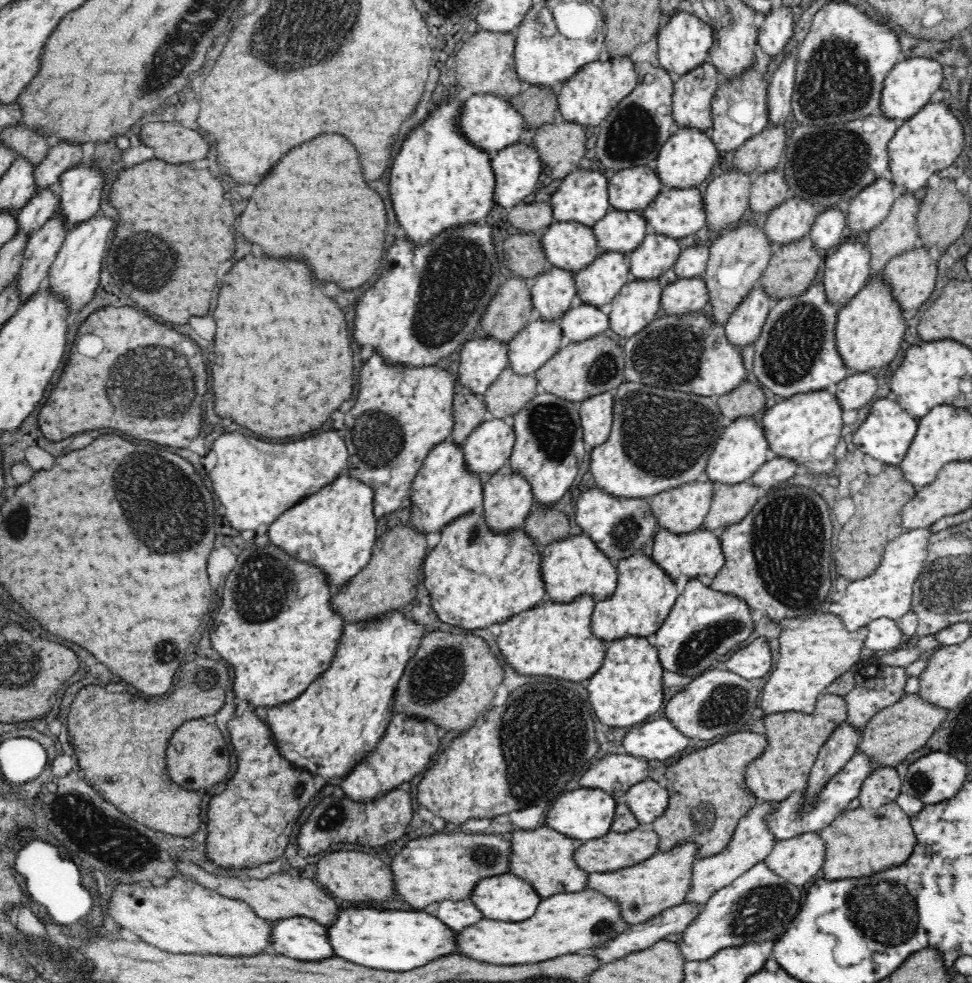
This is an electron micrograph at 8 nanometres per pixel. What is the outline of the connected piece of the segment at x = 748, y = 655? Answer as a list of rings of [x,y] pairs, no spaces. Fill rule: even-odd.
[[[752,642],[730,656],[726,668],[749,681],[766,676],[772,670],[772,654],[768,644]]]

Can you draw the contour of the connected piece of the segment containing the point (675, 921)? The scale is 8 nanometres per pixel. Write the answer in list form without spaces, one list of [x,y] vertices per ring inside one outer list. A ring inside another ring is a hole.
[[[682,903],[654,915],[648,922],[631,925],[630,930],[622,932],[618,938],[602,948],[596,948],[600,962],[609,963],[626,954],[646,950],[662,940],[676,939],[686,930],[686,926],[698,918],[702,906],[698,903]]]

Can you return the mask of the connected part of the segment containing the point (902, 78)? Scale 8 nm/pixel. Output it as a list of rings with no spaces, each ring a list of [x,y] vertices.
[[[928,58],[902,59],[886,76],[881,92],[881,104],[878,114],[886,119],[906,122],[930,102],[932,94],[940,89],[943,82],[943,69],[936,60]]]

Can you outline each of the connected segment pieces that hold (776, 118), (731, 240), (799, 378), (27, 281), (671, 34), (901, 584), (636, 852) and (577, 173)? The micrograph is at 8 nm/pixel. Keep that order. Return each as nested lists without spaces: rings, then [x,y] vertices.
[[[791,52],[778,69],[768,77],[767,104],[769,124],[778,126],[788,122],[791,109],[792,92],[795,88],[797,54]]]
[[[745,217],[737,226],[730,228],[730,230],[724,230],[715,237],[715,240],[709,246],[709,259],[703,274],[706,286],[709,292],[709,302],[706,306],[708,313],[714,320],[714,323],[720,323],[720,325],[726,325],[730,318],[730,314],[738,308],[738,304],[750,294],[750,290],[758,283],[762,273],[768,266],[773,247],[769,238],[765,235],[763,228],[758,227],[753,223],[751,218]]]
[[[811,285],[794,298],[782,298],[770,310],[754,345],[752,378],[786,400],[794,394],[833,389],[852,374],[837,351],[835,326],[840,306],[830,304],[823,285]]]
[[[57,209],[46,224],[28,239],[22,266],[17,276],[17,289],[21,302],[32,298],[46,281],[50,267],[60,252],[68,232],[67,224]]]
[[[678,11],[660,32],[658,32],[658,59],[660,67],[663,67],[671,76],[680,78],[698,69],[708,57],[710,48],[714,43],[712,27],[695,15],[685,11]]]
[[[920,528],[906,531],[905,534],[894,538],[894,541],[888,542],[878,568],[871,575],[867,575],[867,578],[849,582],[846,594],[838,602],[823,608],[838,615],[844,627],[850,632],[866,627],[878,618],[886,617],[896,620],[912,611],[913,585],[928,556],[927,546],[930,536],[931,528]]]
[[[640,829],[630,830],[626,833],[616,833],[612,830],[608,834],[589,841],[584,841],[582,846],[574,852],[574,861],[576,864],[589,873],[604,873],[630,868],[654,854],[658,854],[658,834],[642,831]]]
[[[576,168],[574,172],[562,179],[562,184],[551,196],[553,218],[556,222],[579,222],[584,226],[593,227],[611,209],[608,188],[609,174],[600,169],[590,171],[590,169]]]

